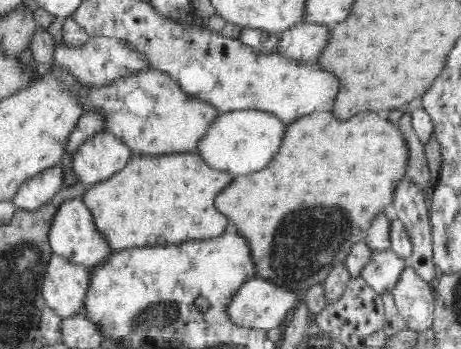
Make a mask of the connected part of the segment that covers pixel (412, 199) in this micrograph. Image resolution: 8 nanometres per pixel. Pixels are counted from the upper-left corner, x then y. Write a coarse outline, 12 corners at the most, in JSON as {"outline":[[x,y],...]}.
{"outline":[[407,180],[393,205],[411,242],[407,259],[433,284],[439,276],[429,202]]}

